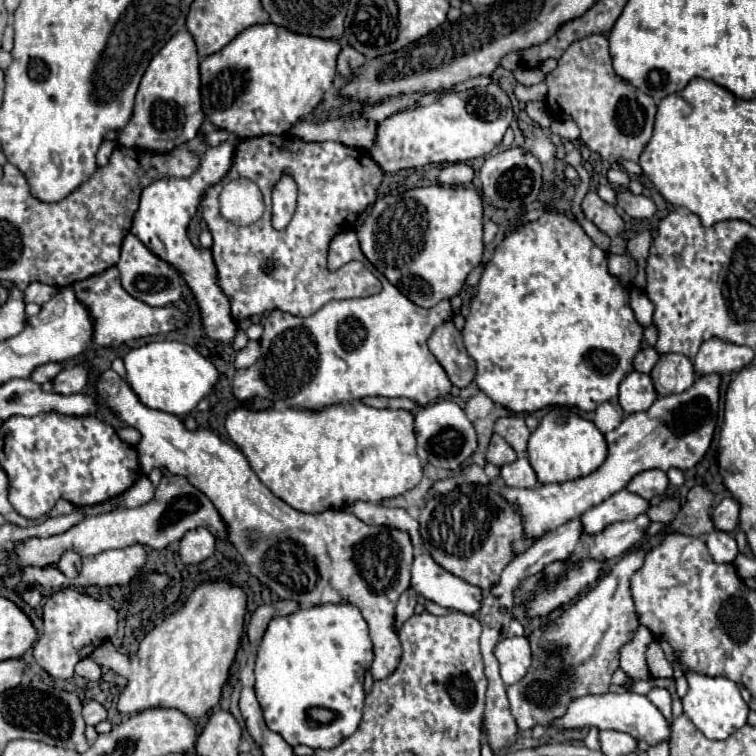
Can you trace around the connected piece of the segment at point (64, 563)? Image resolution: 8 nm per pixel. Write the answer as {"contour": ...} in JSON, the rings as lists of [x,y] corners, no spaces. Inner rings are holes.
{"contour":[[[68,552],[64,554],[64,558],[60,558],[58,568],[68,576],[68,578],[76,578],[78,570],[80,570],[80,556],[76,552]]]}

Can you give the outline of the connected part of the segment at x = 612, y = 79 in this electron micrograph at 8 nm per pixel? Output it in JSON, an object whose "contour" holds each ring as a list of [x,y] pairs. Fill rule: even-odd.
{"contour":[[[590,34],[572,42],[558,60],[558,66],[546,76],[546,86],[546,104],[550,112],[556,116],[558,106],[570,116],[580,128],[580,140],[592,152],[598,152],[608,162],[618,162],[620,158],[638,160],[640,152],[652,138],[656,104],[648,94],[636,90],[612,70],[606,36]]]}

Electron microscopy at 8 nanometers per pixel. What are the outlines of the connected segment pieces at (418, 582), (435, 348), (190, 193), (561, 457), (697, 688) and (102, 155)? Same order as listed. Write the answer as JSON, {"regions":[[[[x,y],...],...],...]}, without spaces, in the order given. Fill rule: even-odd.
{"regions":[[[[418,554],[412,564],[412,588],[426,600],[442,608],[476,614],[482,590],[440,568],[428,554]]],[[[446,322],[434,330],[428,340],[428,346],[436,360],[446,370],[450,382],[458,388],[466,388],[476,376],[476,362],[468,356],[462,344],[460,332],[454,328],[452,322]],[[466,368],[466,370],[462,370]]],[[[238,140],[224,142],[216,148],[208,148],[200,160],[200,168],[190,178],[184,178],[184,180],[182,178],[162,178],[162,180],[152,182],[150,186],[146,186],[142,190],[140,208],[138,208],[132,228],[130,228],[130,232],[134,236],[138,236],[156,256],[160,256],[162,260],[166,260],[180,272],[180,276],[186,280],[186,284],[192,288],[192,292],[196,296],[206,334],[212,340],[218,340],[224,344],[234,340],[236,322],[232,320],[232,314],[230,314],[230,302],[228,302],[228,298],[224,298],[224,292],[220,290],[220,286],[216,282],[216,266],[211,250],[197,249],[192,246],[190,238],[188,238],[188,222],[192,220],[192,216],[198,210],[200,194],[208,186],[220,182],[226,176],[226,172],[230,170],[236,144],[238,144]]],[[[566,406],[550,408],[540,420],[538,428],[528,440],[528,458],[542,484],[566,482],[594,472],[606,458],[604,434],[594,426],[594,422],[578,416]]],[[[692,670],[686,672],[686,680],[690,684],[690,690],[682,698],[684,714],[694,722],[694,726],[706,738],[724,740],[746,724],[748,704],[740,696],[740,690],[732,680],[728,680],[724,676],[704,676],[704,674],[698,674],[698,672],[692,672]]],[[[112,140],[102,142],[102,146],[100,146],[100,150],[98,150],[98,156],[96,156],[96,164],[98,164],[98,166],[104,166],[104,164],[108,162],[114,146],[116,146],[116,142],[112,142]]]]}

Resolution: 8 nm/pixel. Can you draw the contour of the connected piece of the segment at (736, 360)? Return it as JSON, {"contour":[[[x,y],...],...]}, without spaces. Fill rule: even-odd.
{"contour":[[[710,338],[704,342],[694,358],[694,368],[698,374],[726,374],[738,372],[752,364],[754,350],[750,346],[740,346],[722,338]]]}

